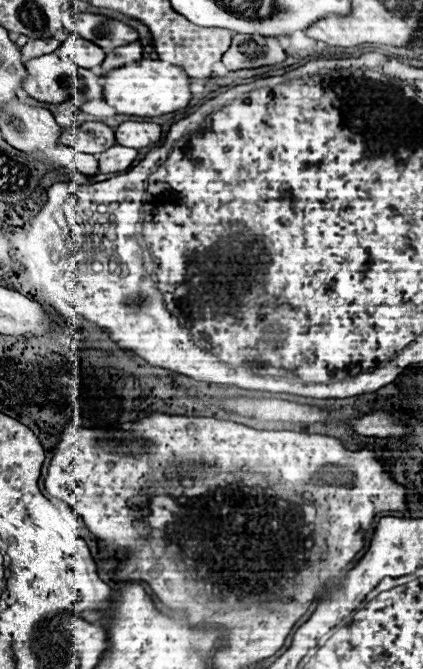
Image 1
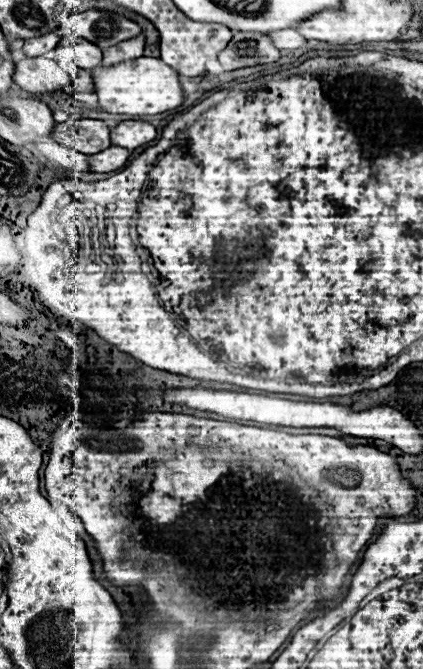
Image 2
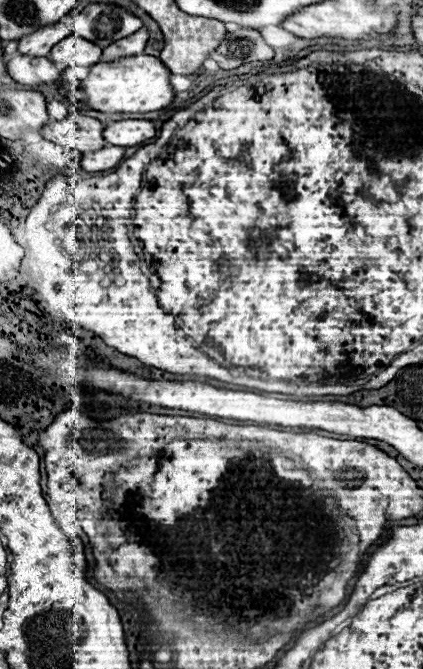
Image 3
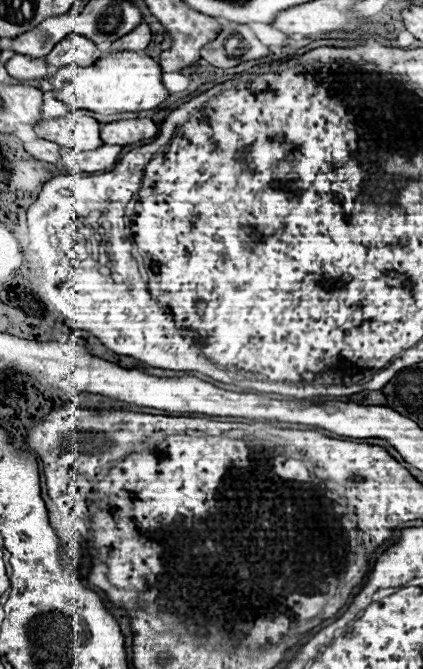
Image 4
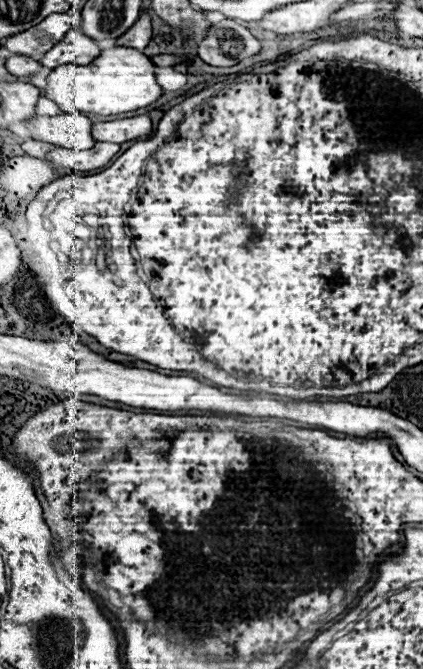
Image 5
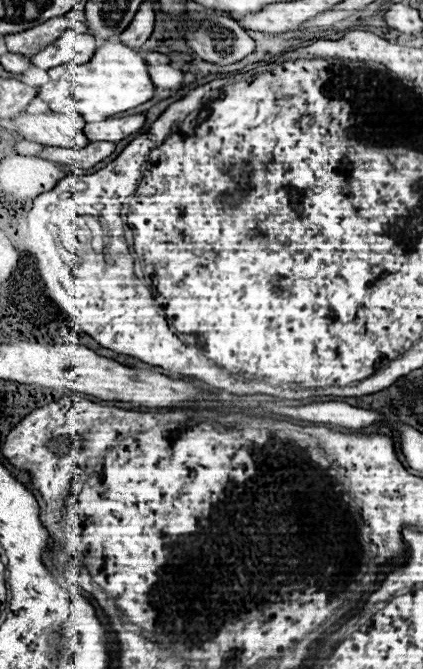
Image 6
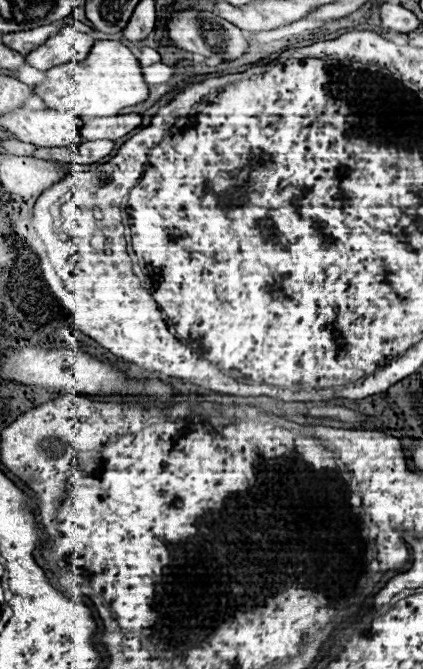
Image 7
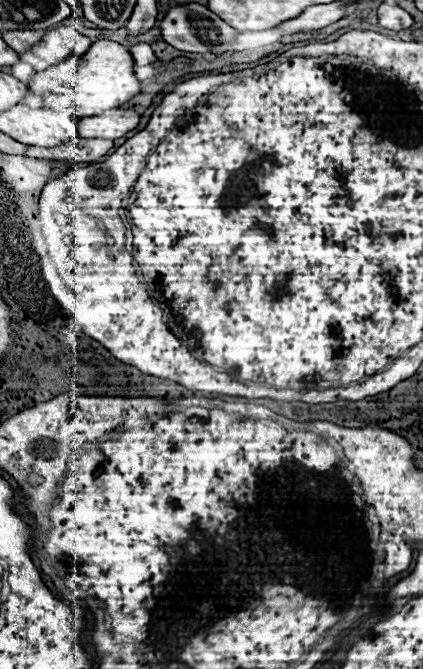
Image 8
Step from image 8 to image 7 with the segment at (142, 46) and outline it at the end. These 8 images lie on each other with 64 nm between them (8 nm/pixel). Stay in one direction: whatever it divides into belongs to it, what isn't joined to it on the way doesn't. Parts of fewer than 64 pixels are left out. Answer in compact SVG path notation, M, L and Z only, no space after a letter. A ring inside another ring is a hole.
M145 47L140 50L140 56L138 57L138 60L140 65L144 67L160 62L161 57L155 49Z

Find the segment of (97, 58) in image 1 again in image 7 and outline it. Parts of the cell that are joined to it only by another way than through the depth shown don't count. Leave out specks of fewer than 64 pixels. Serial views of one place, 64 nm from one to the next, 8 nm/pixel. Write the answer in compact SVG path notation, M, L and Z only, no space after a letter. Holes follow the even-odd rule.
M64 26L56 36L50 38L50 42L30 52L26 56L26 62L38 70L48 70L58 64L86 60L94 42L96 40L90 34L82 34L72 26Z

